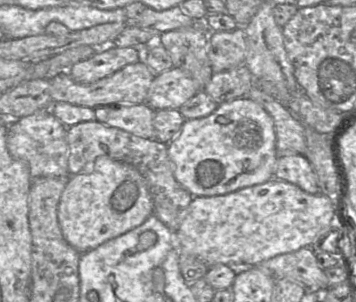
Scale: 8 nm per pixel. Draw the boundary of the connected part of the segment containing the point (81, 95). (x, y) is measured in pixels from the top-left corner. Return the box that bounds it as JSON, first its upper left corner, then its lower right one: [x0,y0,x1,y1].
[47,60,154,107]

